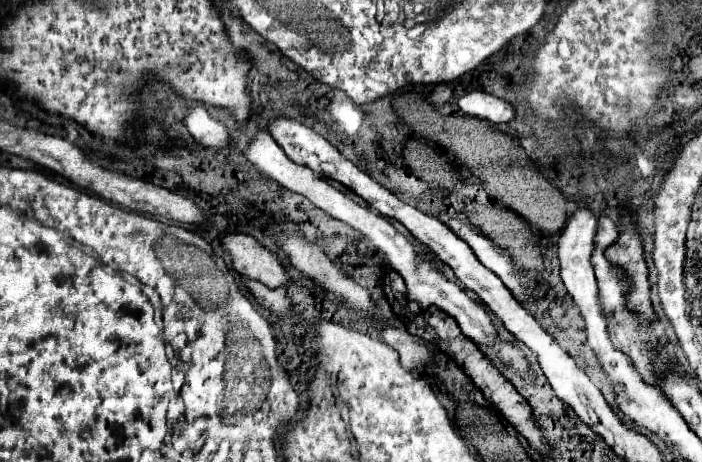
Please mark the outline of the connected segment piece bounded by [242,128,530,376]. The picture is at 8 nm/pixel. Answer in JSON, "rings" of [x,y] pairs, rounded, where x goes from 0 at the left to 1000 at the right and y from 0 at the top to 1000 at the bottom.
{"rings":[[[373,277],[353,303],[353,312],[350,312],[350,320],[345,325],[345,333],[348,333],[350,346],[359,351],[376,381],[393,390],[399,403],[405,403],[405,407],[410,407],[410,411],[416,411],[416,416],[425,416],[425,420],[436,424],[444,442],[450,442],[453,450],[459,450],[462,459],[467,459],[473,472],[487,476],[487,481],[493,481],[496,489],[501,489],[501,494],[507,494],[510,502],[516,502],[538,541],[544,541],[544,545],[550,550],[556,580],[564,584],[564,589],[575,602],[578,623],[581,623],[581,645],[598,654],[598,662],[604,662],[604,667],[610,667],[610,662],[624,662],[627,671],[638,675],[638,680],[652,697],[658,723],[667,727],[670,736],[675,736],[678,745],[707,740],[709,753],[712,753],[712,758],[709,758],[709,771],[715,775],[715,784],[724,788],[726,797],[732,797],[738,810],[755,814],[755,797],[752,797],[752,784],[749,784],[746,766],[744,766],[738,753],[732,753],[732,749],[726,749],[726,745],[712,745],[712,740],[707,736],[707,710],[704,710],[704,701],[698,697],[698,680],[687,667],[687,658],[678,654],[678,649],[672,649],[655,619],[638,610],[627,589],[615,584],[615,576],[613,576],[607,563],[595,558],[595,554],[593,554],[590,528],[581,524],[570,502],[564,502],[561,489],[558,489],[547,468],[541,468],[536,455],[510,446],[510,442],[501,437],[496,424],[490,424],[487,416],[481,416],[479,407],[473,407],[464,390],[459,390],[450,372],[439,368],[439,359],[427,359],[427,355],[416,351],[416,346],[405,333],[405,325],[390,307],[390,299],[387,299],[379,281],[373,281]]]}

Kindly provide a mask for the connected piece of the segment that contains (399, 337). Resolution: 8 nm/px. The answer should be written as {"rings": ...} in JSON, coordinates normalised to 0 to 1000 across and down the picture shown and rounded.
{"rings":[[[550,706],[550,710],[544,710],[544,727],[547,727],[547,740],[556,745],[570,766],[570,788],[578,801],[590,801],[590,797],[607,792],[613,784],[610,753],[595,732],[581,723],[578,714]]]}

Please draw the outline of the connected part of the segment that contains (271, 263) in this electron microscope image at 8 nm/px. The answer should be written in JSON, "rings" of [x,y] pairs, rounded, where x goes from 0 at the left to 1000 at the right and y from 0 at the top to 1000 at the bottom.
{"rings":[[[330,506],[316,519],[316,532],[328,545],[330,571],[345,597],[368,606],[382,623],[396,623],[410,610],[410,597],[396,558],[376,541],[362,515]]]}

